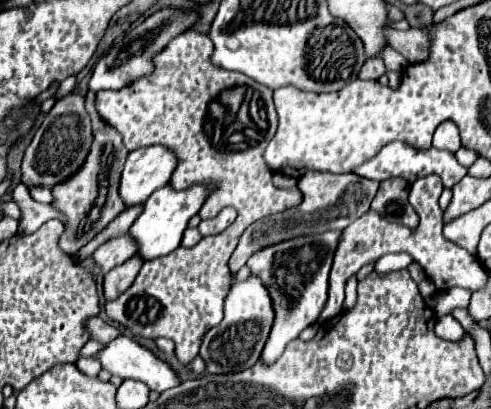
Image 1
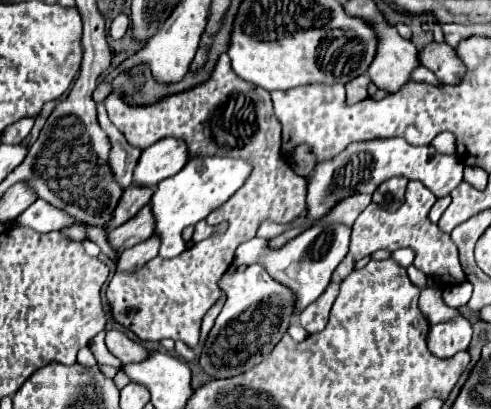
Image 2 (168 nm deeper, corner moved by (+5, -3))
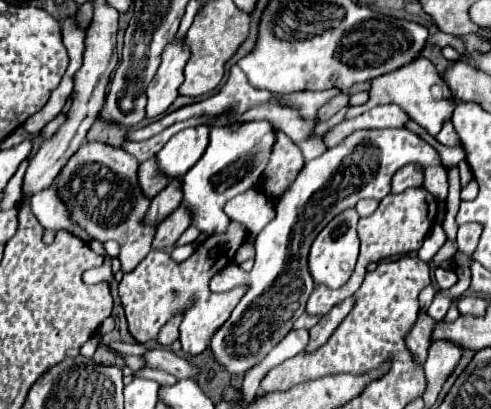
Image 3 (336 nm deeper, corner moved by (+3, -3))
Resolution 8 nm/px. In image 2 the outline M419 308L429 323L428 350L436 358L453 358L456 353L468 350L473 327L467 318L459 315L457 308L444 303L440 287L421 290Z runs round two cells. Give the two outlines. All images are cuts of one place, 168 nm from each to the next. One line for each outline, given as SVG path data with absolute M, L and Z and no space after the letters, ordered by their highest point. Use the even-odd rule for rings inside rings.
M428 287L421 290L419 308L429 325L443 323L459 316L457 308L444 303L440 287Z
M459 315L455 319L429 325L428 331L428 350L436 358L448 359L468 350L473 327L467 318Z

